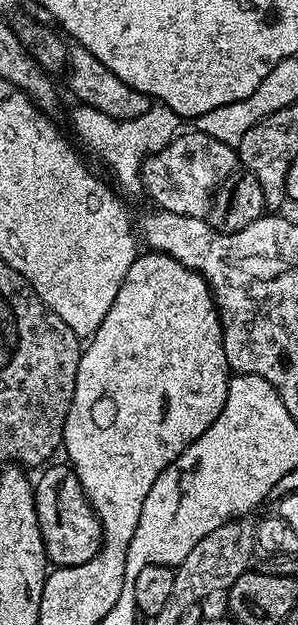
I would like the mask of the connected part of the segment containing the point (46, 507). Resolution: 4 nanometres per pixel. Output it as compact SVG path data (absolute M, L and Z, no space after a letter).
M66 462L54 463L44 466L41 471L43 476L33 483L37 521L47 561L55 569L85 565L85 561L93 561L93 557L97 557L103 544L101 521L91 508L77 473Z

